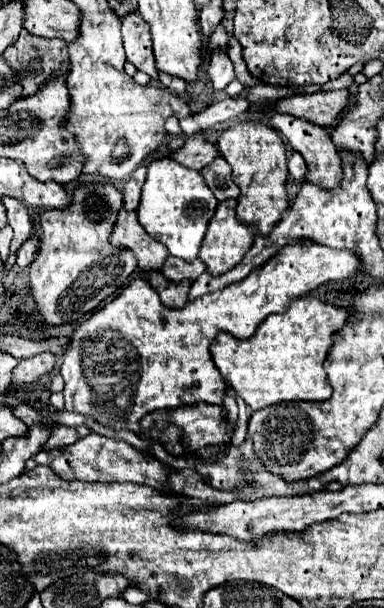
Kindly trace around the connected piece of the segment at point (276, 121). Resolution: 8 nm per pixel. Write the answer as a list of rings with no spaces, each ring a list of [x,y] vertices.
[[[267,112],[267,116],[271,118],[271,124],[277,132],[281,132],[287,142],[305,158],[307,162],[307,174],[305,174],[305,180],[311,182],[311,184],[317,184],[321,188],[335,188],[339,186],[341,178],[343,178],[343,168],[341,168],[341,158],[329,138],[329,132],[323,128],[323,126],[317,126],[317,124],[311,124],[311,122],[305,122],[305,120],[299,120],[299,118],[293,118],[289,114],[279,114],[279,112]]]

